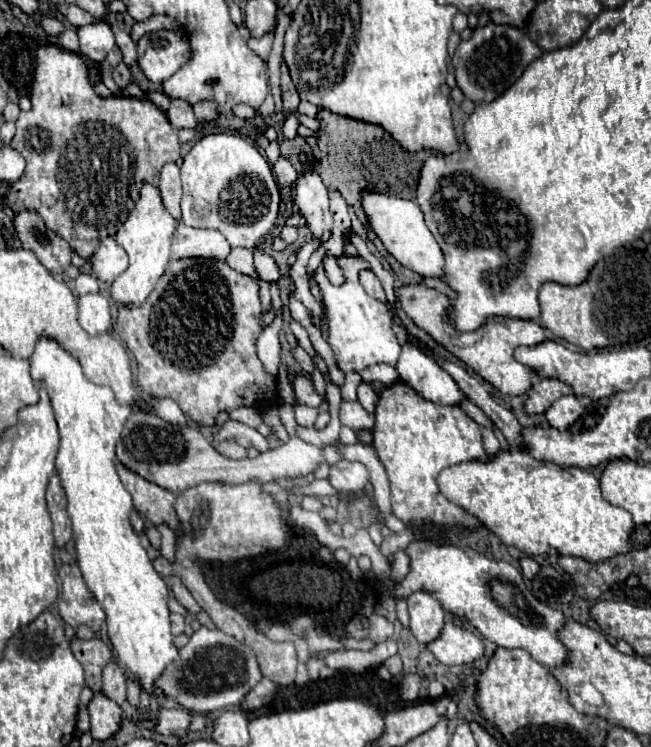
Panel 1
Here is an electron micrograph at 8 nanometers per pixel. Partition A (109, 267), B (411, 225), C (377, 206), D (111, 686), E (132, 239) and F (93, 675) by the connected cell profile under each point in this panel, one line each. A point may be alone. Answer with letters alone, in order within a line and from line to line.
A
B C
D
E
F

